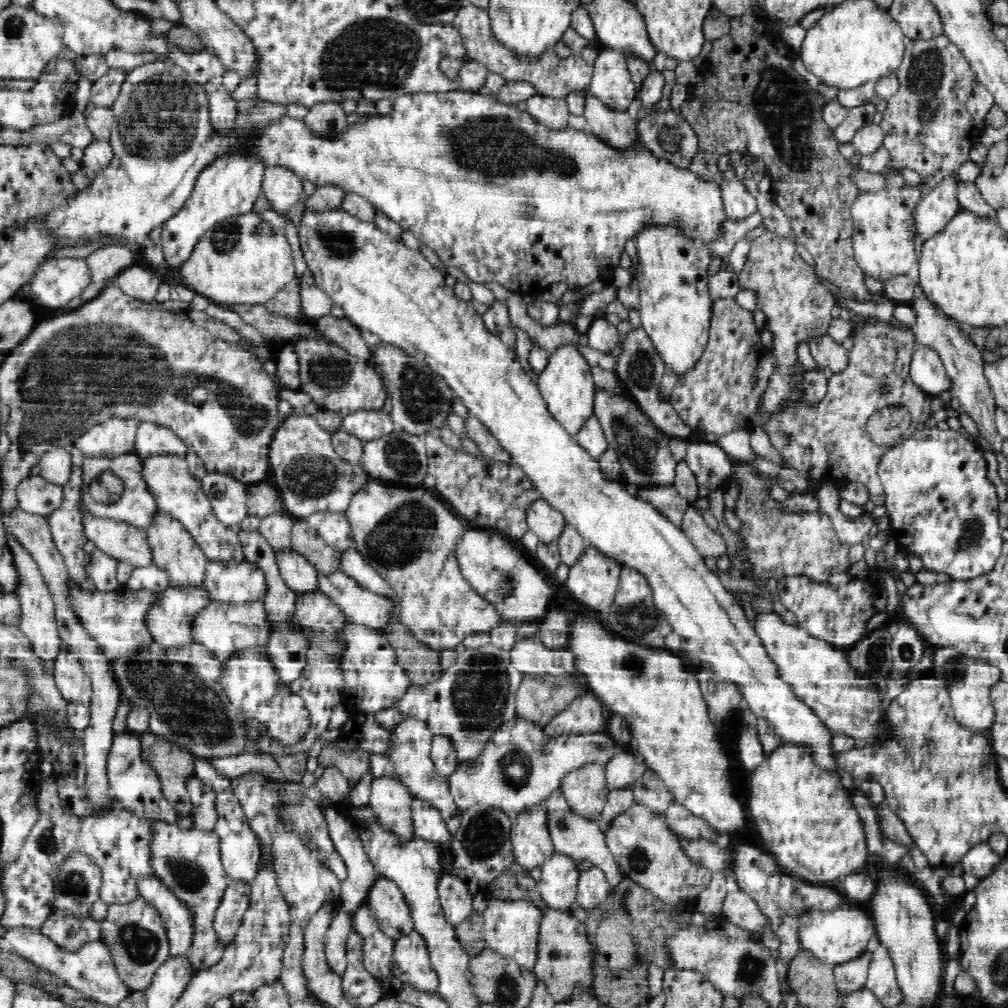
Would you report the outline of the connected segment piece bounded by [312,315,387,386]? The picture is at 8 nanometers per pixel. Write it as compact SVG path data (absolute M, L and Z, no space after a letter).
M332 315L323 316L312 323L317 326L317 330L319 330L321 336L342 346L348 354L366 361L372 369L376 370L376 373L380 376L380 380L382 380L382 384L384 386L387 385L385 374L381 370L381 364L377 362L374 349L367 346L366 341L360 335L361 330L354 324L346 320L346 318L337 319Z

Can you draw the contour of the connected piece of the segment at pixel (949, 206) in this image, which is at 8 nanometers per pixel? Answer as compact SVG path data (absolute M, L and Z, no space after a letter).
M948 174L928 190L918 208L923 233L920 244L934 232L944 229L953 216L962 210L958 200L960 183L958 174Z

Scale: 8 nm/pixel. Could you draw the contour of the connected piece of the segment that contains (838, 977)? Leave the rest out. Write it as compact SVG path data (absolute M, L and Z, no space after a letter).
M866 948L864 952L852 956L851 960L842 961L841 964L833 966L833 974L839 992L865 987L870 964L874 958L873 954Z

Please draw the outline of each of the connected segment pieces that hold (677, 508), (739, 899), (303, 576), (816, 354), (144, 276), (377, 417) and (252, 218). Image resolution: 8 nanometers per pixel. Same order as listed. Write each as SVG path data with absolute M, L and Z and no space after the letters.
M650 488L650 490L642 490L638 492L638 497L642 497L644 501L649 501L654 505L668 520L671 520L677 527L680 527L684 514L691 504L679 496L675 488Z
M726 892L721 918L742 929L760 932L767 920L759 913L754 900L744 892Z
M292 548L278 555L278 567L286 584L299 595L309 595L319 590L318 570Z
M828 334L812 339L808 344L816 367L830 368L834 375L839 375L849 365L849 354L846 349L832 340Z
M136 265L122 271L116 278L106 282L105 286L112 281L117 282L130 296L154 303L162 279L160 270Z
M358 411L342 421L343 431L363 444L384 438L398 428L389 413L382 411Z
M254 213L231 216L200 236L192 254L181 265L185 284L220 305L264 305L294 278L292 248L284 234L264 236Z

